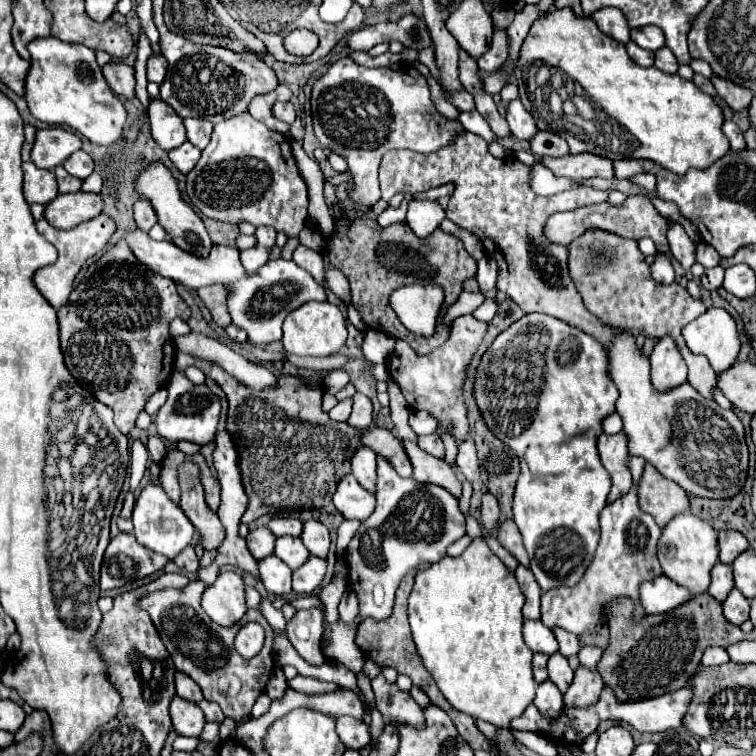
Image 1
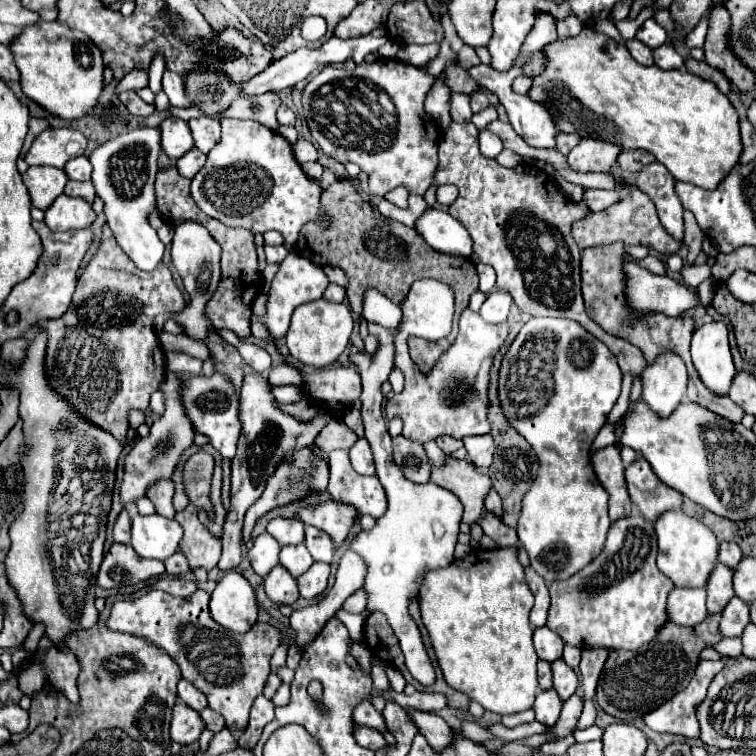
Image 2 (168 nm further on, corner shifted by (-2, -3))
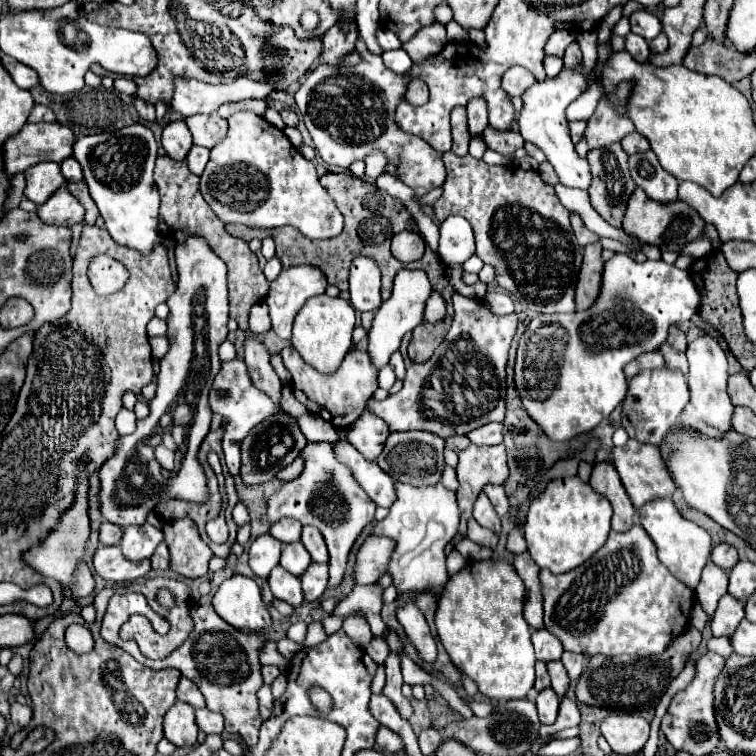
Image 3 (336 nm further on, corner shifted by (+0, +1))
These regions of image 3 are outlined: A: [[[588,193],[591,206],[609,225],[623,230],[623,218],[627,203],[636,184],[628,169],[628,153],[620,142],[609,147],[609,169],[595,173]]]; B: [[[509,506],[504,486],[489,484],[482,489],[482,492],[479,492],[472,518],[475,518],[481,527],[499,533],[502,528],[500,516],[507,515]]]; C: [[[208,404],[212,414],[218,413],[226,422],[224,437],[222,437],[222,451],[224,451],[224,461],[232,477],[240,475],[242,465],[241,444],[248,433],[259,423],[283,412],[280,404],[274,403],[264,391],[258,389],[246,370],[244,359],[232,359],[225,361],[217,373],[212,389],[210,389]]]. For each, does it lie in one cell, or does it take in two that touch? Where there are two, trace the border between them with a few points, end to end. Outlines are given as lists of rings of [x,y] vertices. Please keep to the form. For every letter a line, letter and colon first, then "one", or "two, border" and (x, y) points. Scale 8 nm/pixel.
A: one
B: two, border (482, 492), (486, 494), (499, 516)
C: one

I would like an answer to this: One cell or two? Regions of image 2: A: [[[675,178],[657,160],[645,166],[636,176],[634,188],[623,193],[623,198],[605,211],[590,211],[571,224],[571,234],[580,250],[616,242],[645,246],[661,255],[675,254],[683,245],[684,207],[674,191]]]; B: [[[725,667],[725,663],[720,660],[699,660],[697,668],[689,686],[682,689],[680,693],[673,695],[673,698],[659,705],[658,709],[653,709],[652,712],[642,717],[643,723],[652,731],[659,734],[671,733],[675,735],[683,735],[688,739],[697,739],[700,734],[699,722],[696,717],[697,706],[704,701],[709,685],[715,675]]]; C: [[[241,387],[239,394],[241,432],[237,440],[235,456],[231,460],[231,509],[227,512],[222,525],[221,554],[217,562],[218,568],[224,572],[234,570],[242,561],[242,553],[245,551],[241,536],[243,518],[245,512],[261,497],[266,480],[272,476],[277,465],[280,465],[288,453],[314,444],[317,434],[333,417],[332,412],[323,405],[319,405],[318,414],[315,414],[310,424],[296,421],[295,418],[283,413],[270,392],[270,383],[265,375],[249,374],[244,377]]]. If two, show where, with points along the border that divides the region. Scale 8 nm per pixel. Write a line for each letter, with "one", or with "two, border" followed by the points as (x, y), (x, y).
A: two, border (635, 184), (653, 203), (660, 224), (682, 243)
B: one
C: one

